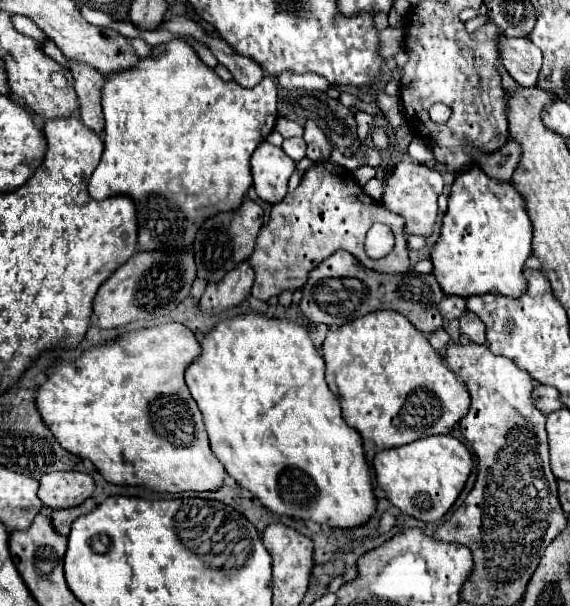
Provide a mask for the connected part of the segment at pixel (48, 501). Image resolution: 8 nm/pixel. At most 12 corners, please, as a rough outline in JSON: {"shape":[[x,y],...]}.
{"shape":[[78,471],[48,473],[38,497],[50,509],[86,501],[94,479]]}

